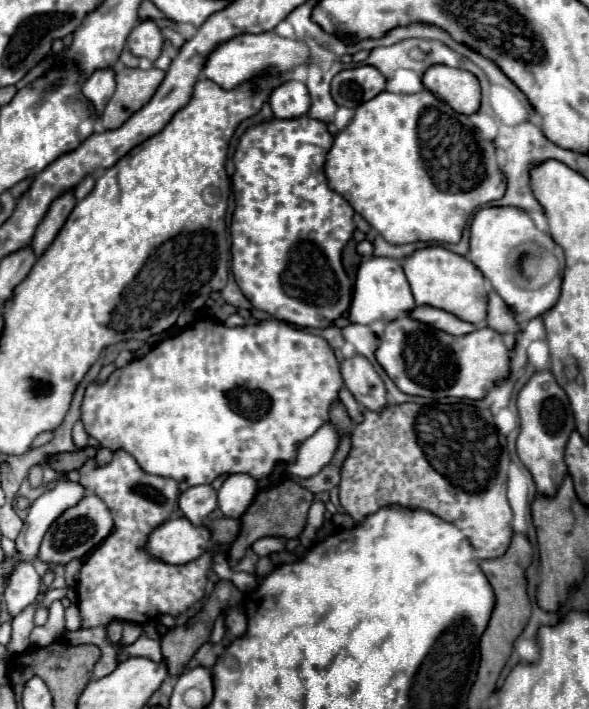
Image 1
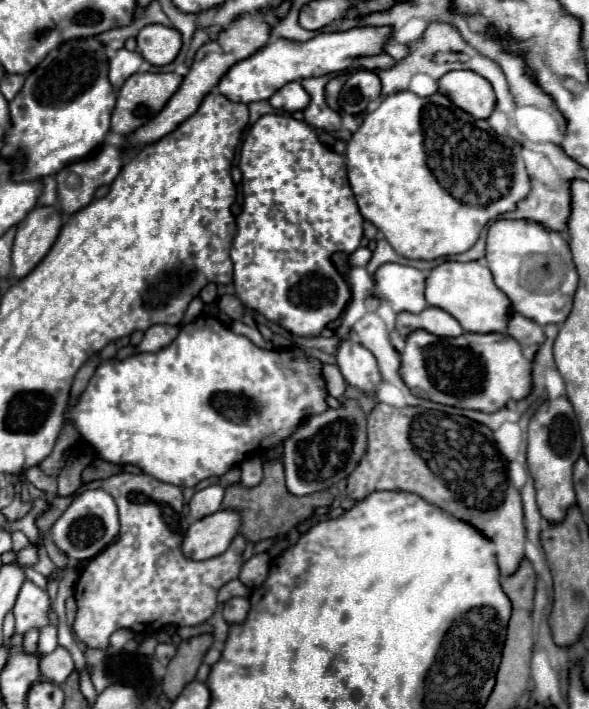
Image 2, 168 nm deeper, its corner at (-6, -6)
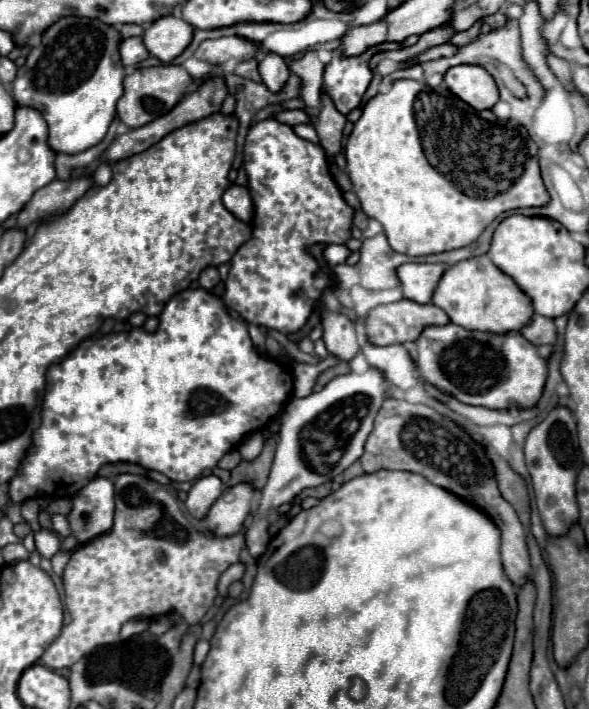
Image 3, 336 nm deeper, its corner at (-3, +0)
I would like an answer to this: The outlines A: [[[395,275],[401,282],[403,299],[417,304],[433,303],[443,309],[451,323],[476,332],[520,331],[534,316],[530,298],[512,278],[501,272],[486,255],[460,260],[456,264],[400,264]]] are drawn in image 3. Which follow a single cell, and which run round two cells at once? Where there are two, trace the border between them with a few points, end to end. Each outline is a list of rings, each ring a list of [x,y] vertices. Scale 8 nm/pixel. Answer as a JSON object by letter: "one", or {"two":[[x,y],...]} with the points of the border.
{"A":{"two":[[446,265],[436,286],[432,290],[432,302]]}}

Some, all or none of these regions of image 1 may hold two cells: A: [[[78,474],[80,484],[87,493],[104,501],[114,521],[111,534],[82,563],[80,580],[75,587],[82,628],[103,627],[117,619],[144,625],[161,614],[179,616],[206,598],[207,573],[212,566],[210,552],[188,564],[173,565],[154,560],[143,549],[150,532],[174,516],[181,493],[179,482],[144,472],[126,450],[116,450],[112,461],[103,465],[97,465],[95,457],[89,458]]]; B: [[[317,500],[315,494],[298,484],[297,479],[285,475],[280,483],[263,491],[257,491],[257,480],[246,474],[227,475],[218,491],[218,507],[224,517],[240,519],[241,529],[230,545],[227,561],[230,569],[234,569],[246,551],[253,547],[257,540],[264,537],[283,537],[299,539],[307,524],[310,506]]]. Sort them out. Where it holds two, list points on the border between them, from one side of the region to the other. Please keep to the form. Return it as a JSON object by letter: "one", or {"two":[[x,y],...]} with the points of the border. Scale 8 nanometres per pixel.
{"A":"one","B":{"two":[[258,492],[250,505],[240,518]]}}

